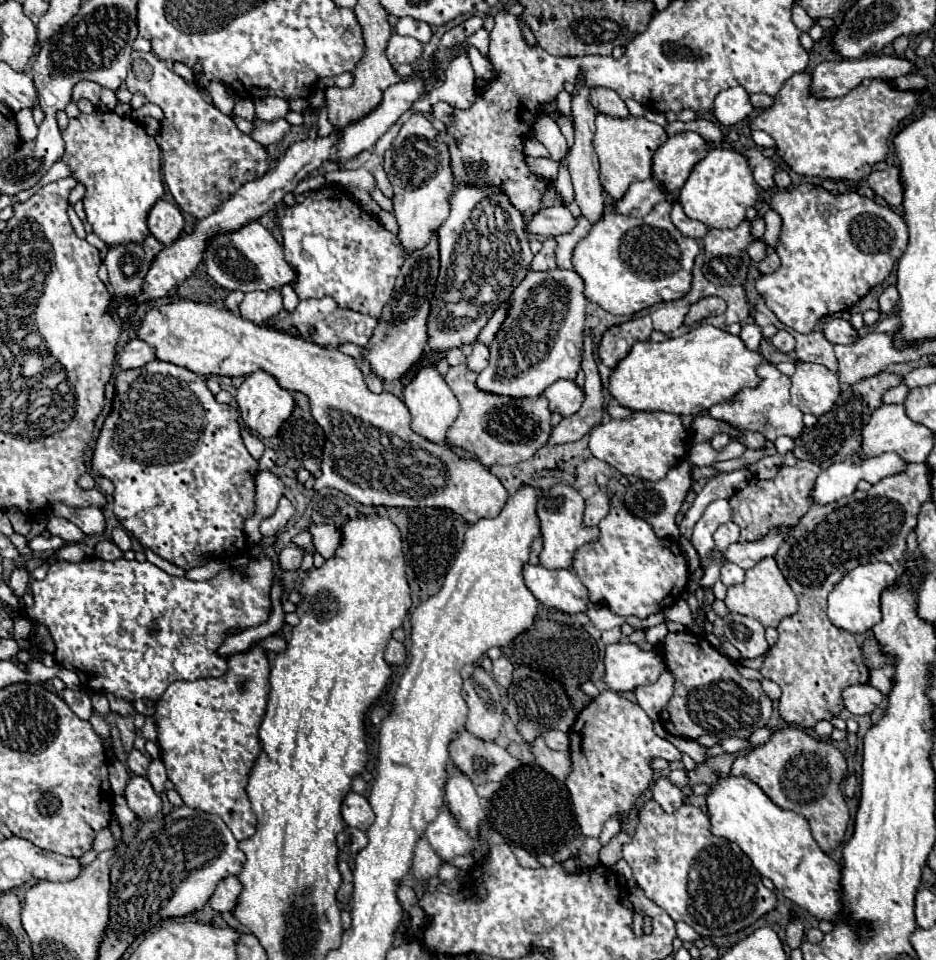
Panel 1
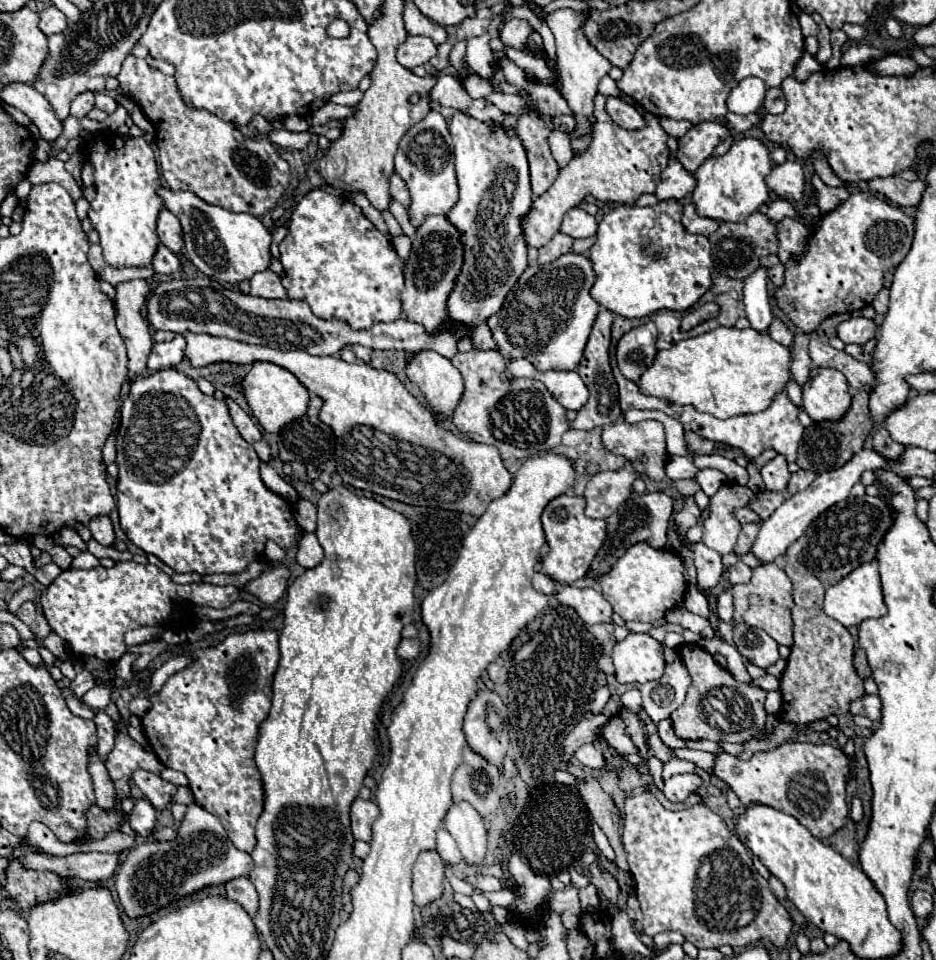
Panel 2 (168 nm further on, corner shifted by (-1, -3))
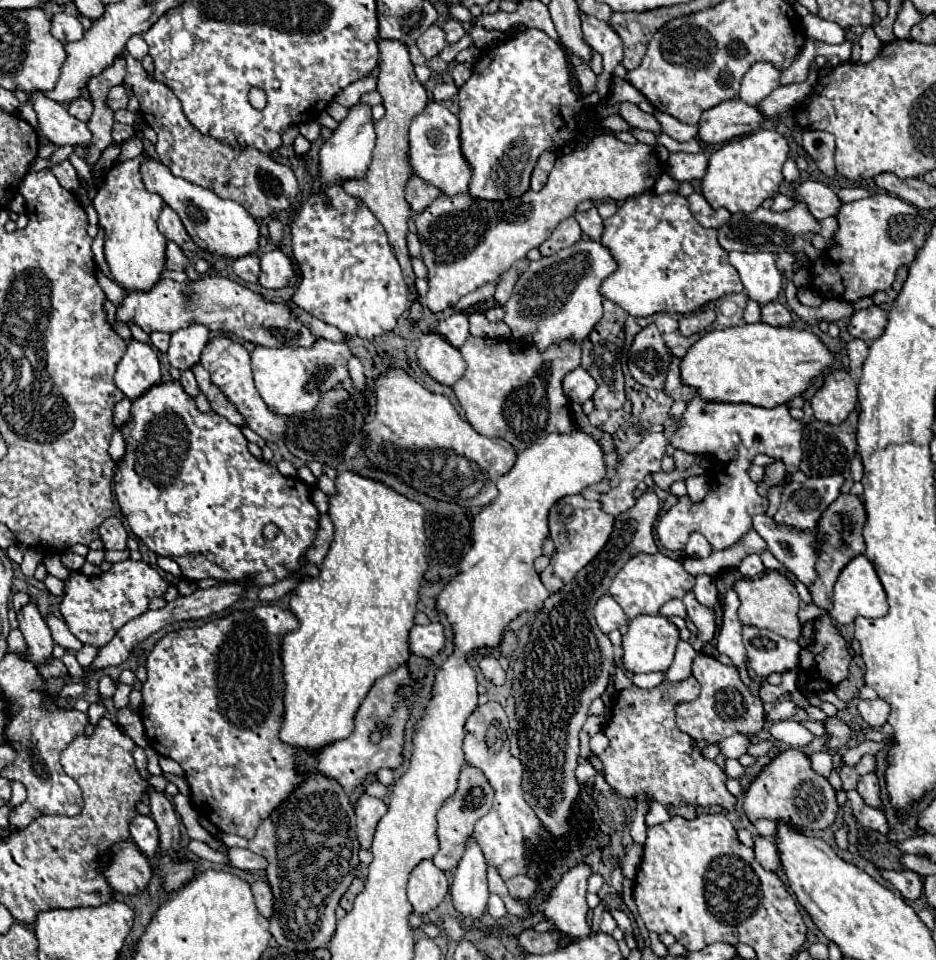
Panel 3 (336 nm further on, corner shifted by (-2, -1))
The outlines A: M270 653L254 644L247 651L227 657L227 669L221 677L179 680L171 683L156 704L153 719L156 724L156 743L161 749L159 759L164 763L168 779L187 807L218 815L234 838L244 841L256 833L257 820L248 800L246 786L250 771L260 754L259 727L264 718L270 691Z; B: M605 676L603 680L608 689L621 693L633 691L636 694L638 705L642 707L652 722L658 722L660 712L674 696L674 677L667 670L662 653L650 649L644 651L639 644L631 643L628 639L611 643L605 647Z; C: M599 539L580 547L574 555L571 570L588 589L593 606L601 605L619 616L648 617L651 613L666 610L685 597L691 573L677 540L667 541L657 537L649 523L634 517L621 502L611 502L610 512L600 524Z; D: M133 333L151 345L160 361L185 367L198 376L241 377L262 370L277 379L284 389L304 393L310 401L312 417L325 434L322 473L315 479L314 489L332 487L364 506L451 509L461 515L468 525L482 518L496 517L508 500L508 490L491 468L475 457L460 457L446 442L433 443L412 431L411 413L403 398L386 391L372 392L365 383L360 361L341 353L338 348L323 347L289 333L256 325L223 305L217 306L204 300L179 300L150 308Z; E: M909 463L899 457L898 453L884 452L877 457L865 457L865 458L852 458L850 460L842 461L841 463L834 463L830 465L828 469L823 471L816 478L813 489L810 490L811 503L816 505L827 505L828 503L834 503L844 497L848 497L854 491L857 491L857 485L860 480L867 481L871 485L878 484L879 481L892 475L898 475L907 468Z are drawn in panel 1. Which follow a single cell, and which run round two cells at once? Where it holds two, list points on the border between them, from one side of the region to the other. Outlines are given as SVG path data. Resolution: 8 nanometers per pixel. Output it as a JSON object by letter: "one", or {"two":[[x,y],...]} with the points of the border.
{"A":"one","B":{"two":[[666,670],[652,682],[641,684],[634,691]]},"C":"one","D":"one","E":"one"}

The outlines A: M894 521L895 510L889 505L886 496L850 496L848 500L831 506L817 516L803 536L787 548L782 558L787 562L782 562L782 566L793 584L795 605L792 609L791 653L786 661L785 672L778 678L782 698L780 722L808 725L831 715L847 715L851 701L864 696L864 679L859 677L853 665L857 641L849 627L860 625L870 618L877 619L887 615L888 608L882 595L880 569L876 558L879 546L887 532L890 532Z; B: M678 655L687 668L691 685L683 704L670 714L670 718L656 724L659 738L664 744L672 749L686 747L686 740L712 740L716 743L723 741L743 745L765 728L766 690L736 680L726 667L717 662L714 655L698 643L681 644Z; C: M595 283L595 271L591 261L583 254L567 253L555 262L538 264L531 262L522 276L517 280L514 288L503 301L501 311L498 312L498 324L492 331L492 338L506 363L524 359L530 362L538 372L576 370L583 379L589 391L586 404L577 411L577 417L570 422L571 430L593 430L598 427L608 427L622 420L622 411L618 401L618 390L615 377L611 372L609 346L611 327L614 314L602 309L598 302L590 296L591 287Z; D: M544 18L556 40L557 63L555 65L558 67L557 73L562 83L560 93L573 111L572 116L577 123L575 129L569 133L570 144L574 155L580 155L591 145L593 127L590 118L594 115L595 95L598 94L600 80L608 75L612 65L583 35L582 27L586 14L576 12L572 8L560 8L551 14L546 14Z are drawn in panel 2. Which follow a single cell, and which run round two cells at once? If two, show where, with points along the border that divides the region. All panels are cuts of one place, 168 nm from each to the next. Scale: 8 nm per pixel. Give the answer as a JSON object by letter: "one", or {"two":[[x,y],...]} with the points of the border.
{"A":{"two":[[875,559],[855,567],[832,585],[823,595],[822,609],[848,629]]},"B":{"two":[[670,718],[674,733],[685,740]]},"C":{"two":[[601,308],[591,326],[576,371]]},"D":"one"}

